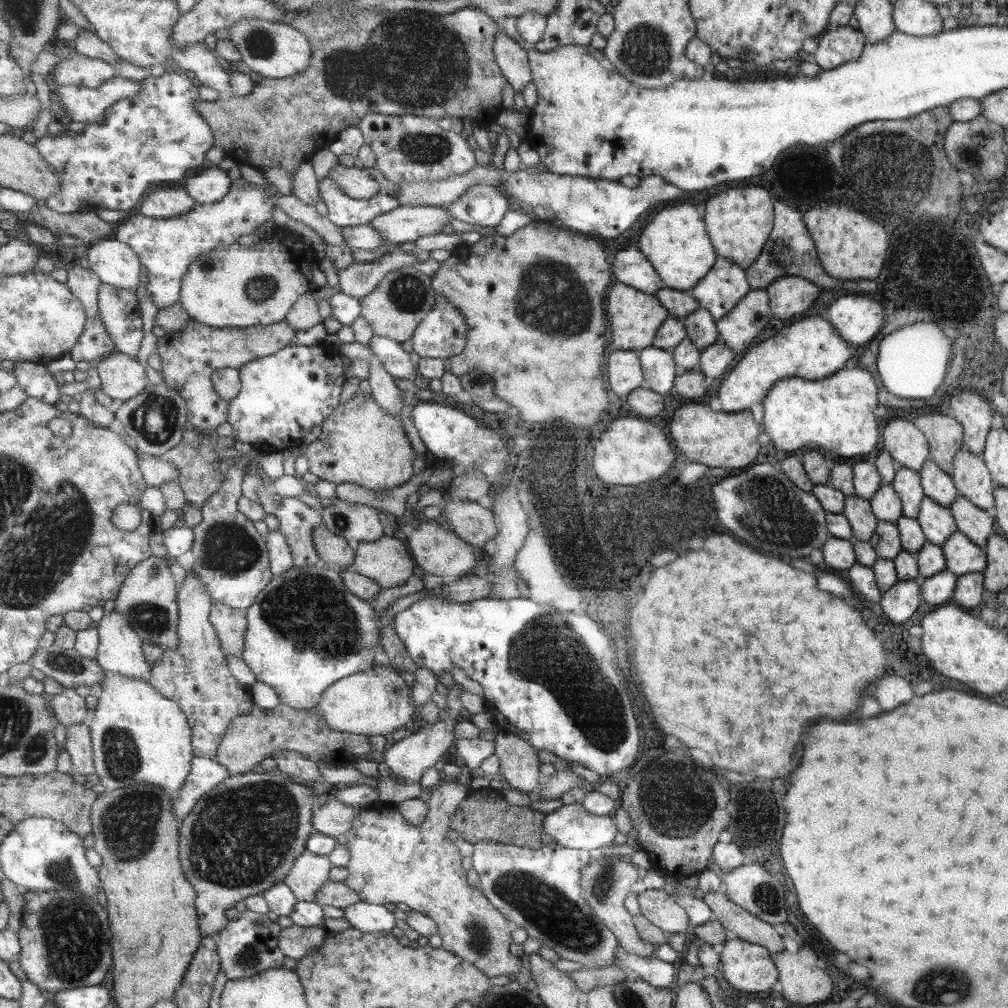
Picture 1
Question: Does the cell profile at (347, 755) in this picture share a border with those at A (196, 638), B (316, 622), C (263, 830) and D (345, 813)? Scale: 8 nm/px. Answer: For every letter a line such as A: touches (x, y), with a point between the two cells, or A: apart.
A: touches (228, 729)
B: touches (296, 708)
C: touches (240, 774)
D: apart

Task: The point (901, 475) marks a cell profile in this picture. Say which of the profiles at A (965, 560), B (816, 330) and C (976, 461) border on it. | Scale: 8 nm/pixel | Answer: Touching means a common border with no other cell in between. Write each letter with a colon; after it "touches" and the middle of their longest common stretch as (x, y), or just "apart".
A: apart
B: apart
C: apart

